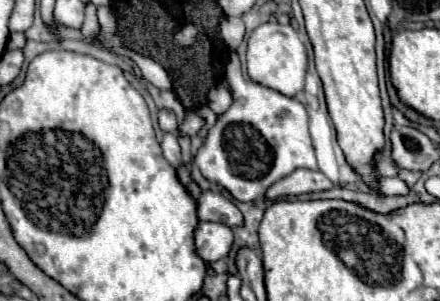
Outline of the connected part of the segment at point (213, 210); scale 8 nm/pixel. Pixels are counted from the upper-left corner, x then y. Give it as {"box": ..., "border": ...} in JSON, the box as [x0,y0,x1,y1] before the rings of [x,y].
{"box":[197,191,243,227],"border":[[[201,191],[197,199],[197,215],[201,221],[219,221],[227,227],[243,225],[241,211],[221,193]]]}

